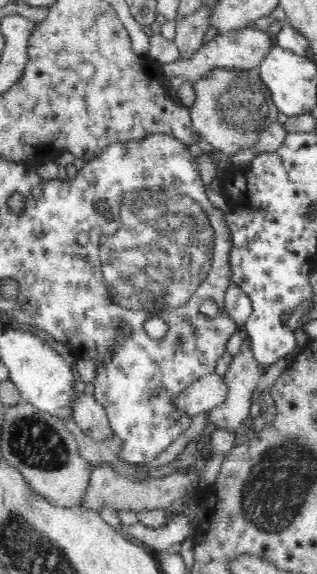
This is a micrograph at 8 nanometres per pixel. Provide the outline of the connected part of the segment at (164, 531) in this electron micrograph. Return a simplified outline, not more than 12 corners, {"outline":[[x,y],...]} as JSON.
{"outline":[[177,514],[166,525],[149,528],[122,524],[125,537],[145,543],[152,552],[182,543],[191,528]]}

